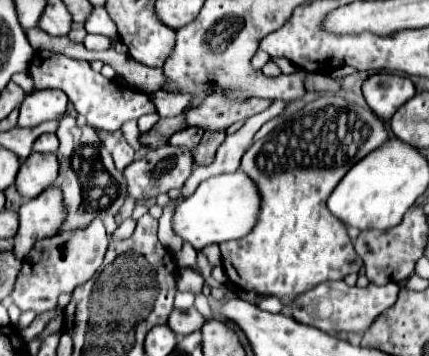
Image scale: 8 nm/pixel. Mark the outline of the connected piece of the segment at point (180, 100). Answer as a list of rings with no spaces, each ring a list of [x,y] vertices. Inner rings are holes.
[[[159,90],[153,94],[153,104],[161,118],[171,118],[171,116],[183,114],[185,108],[193,100],[195,100],[193,94],[173,94],[173,92],[165,92],[165,90]]]

